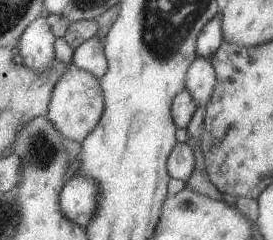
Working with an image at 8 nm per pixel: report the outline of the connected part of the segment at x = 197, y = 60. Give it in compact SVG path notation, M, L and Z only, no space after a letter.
M195 56L184 79L185 89L197 106L205 107L211 97L215 83L214 69L210 60Z

